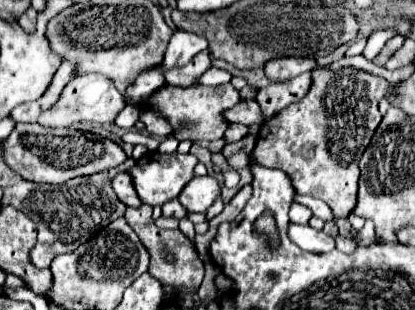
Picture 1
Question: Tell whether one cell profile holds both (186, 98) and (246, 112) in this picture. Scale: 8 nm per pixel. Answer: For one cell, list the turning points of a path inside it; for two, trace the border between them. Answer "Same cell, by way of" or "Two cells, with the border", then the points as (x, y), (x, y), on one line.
Two cells, with the border (230, 124), (229, 122), (226, 122), (224, 114), (226, 113), (226, 110), (232, 109), (235, 105), (237, 105), (238, 102), (240, 102)

